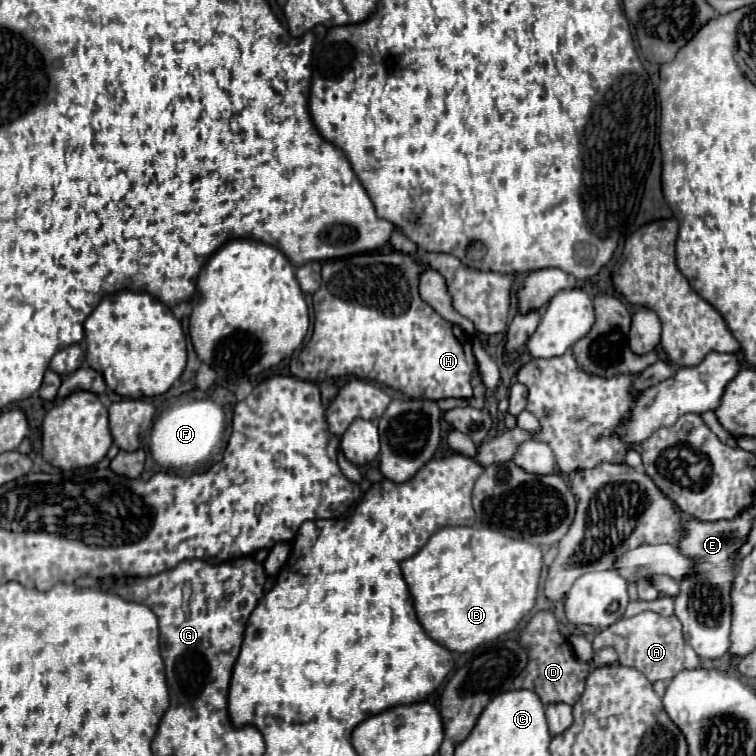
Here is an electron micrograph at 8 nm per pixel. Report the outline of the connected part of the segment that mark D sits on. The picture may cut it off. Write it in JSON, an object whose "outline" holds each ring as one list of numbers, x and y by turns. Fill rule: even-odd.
{"outline":[[550,610,536,612,530,618,530,622,526,624,526,628,522,630,520,644,528,650,530,660,528,660,528,666,524,668,524,672,514,680,514,688,530,690,530,684,534,684,532,688,544,706,548,706,552,702,566,702,572,706,580,698,580,694,584,692,584,680,590,672,590,666,580,662,574,656,572,646,558,632,558,622,556,622,554,614]]}

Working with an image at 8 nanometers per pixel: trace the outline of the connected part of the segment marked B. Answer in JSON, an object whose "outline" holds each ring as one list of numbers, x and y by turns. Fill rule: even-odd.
{"outline":[[448,526,430,536,424,548,402,562,426,634,452,652,470,652,514,630,534,608,542,574,542,548,490,528]]}

